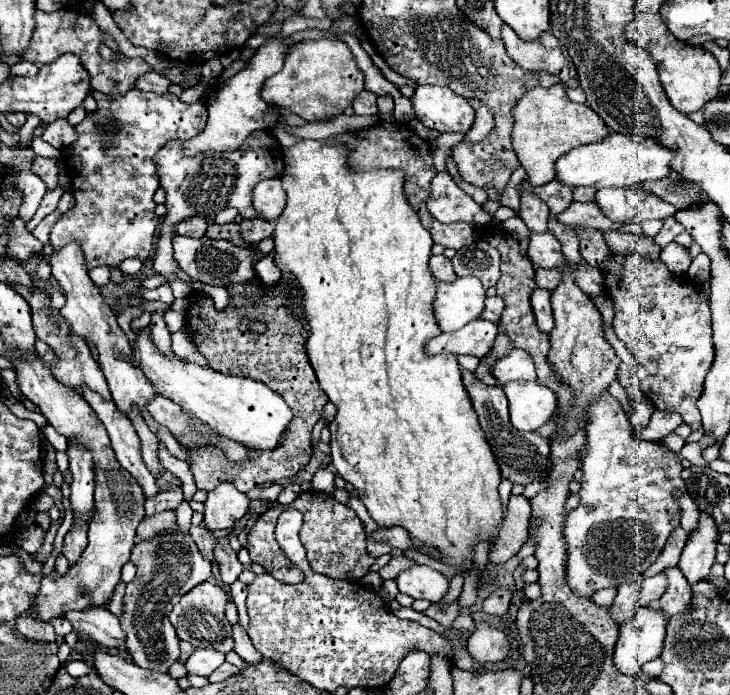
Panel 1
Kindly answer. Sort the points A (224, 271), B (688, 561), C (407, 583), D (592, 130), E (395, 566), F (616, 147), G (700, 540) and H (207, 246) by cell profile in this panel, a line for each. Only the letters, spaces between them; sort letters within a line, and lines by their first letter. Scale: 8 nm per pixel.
A H
B G
C
D
E
F

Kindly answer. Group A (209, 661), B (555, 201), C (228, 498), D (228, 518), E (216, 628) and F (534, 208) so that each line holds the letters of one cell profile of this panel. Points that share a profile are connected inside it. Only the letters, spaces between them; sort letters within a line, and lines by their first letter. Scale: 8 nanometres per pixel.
A
B
C D
E
F

